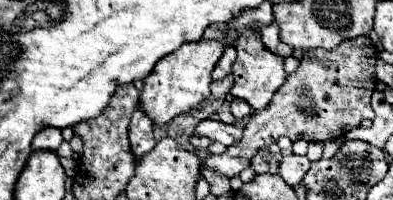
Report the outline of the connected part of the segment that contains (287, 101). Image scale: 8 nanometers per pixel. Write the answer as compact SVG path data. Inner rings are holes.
M355 38L351 42L343 42L333 50L309 50L303 54L299 68L287 76L287 82L275 92L273 100L269 102L269 106L265 110L257 110L249 124L243 130L243 138L241 142L237 142L235 146L227 148L223 154L213 154L207 158L207 166L213 168L219 174L225 174L227 178L239 176L239 172L243 168L249 166L251 158L255 156L255 152L263 146L269 146L271 142L277 142L279 136L289 136L291 140L307 140L307 142L325 142L325 140L333 140L333 138L341 138L345 132L357 128L361 124L361 120L365 118L373 118L375 112L371 110L371 94L375 90L375 48L367 46L367 42L363 42L363 38Z

